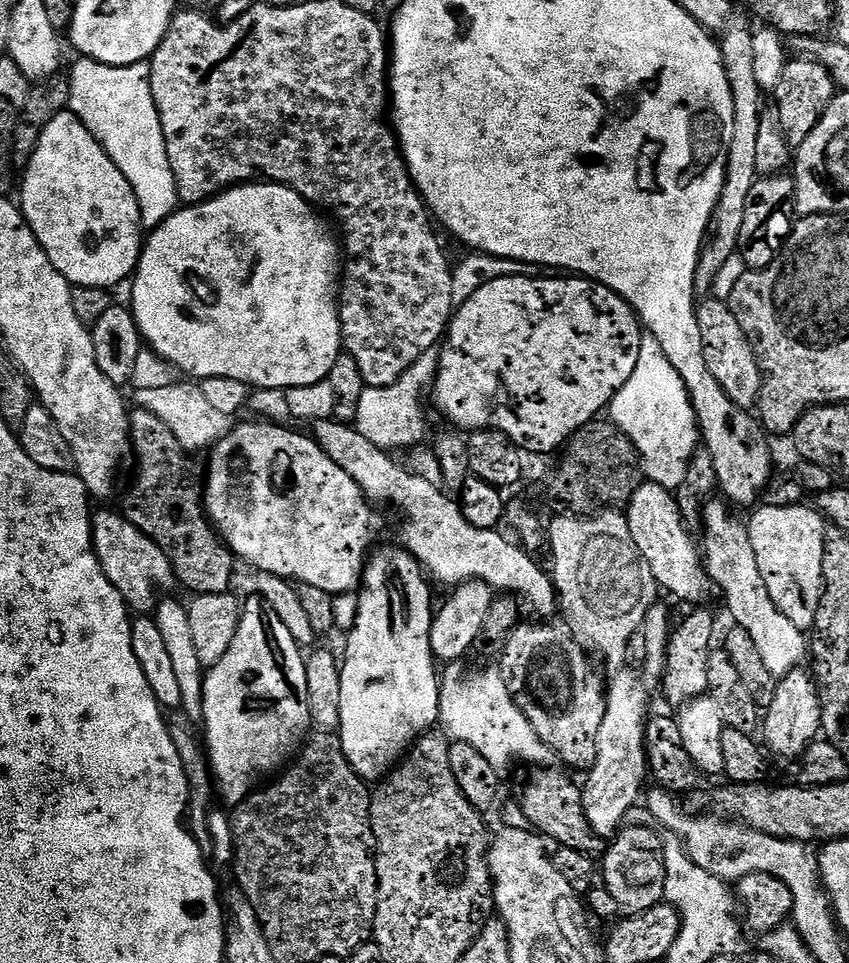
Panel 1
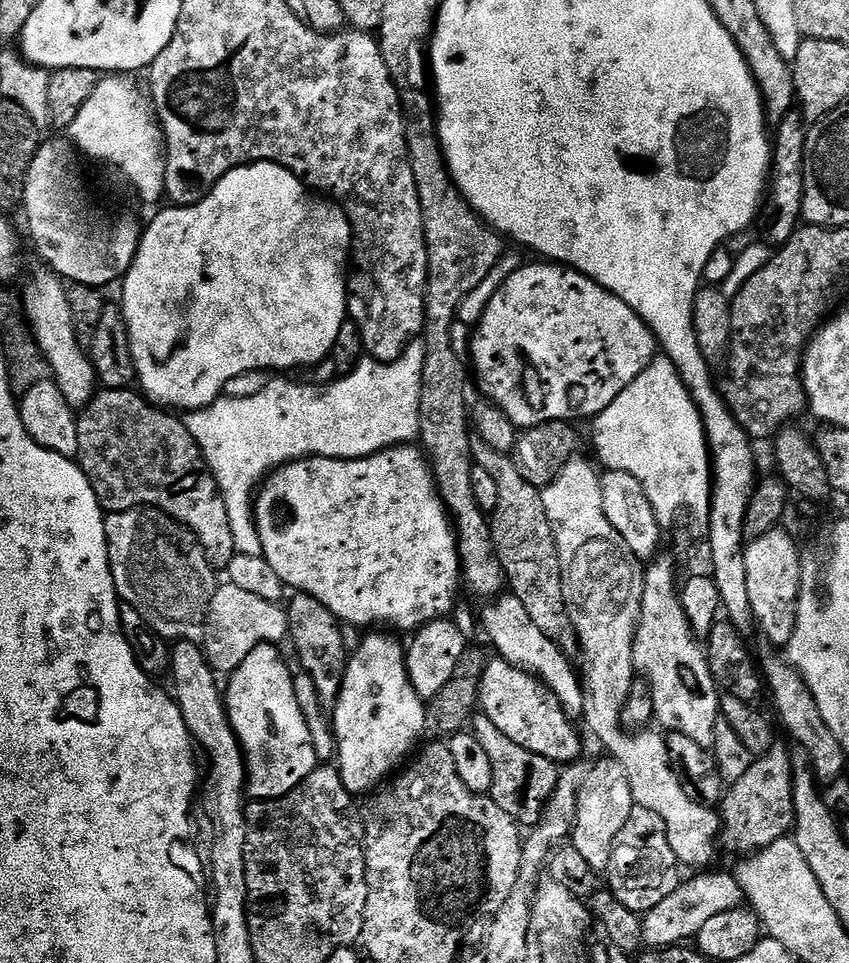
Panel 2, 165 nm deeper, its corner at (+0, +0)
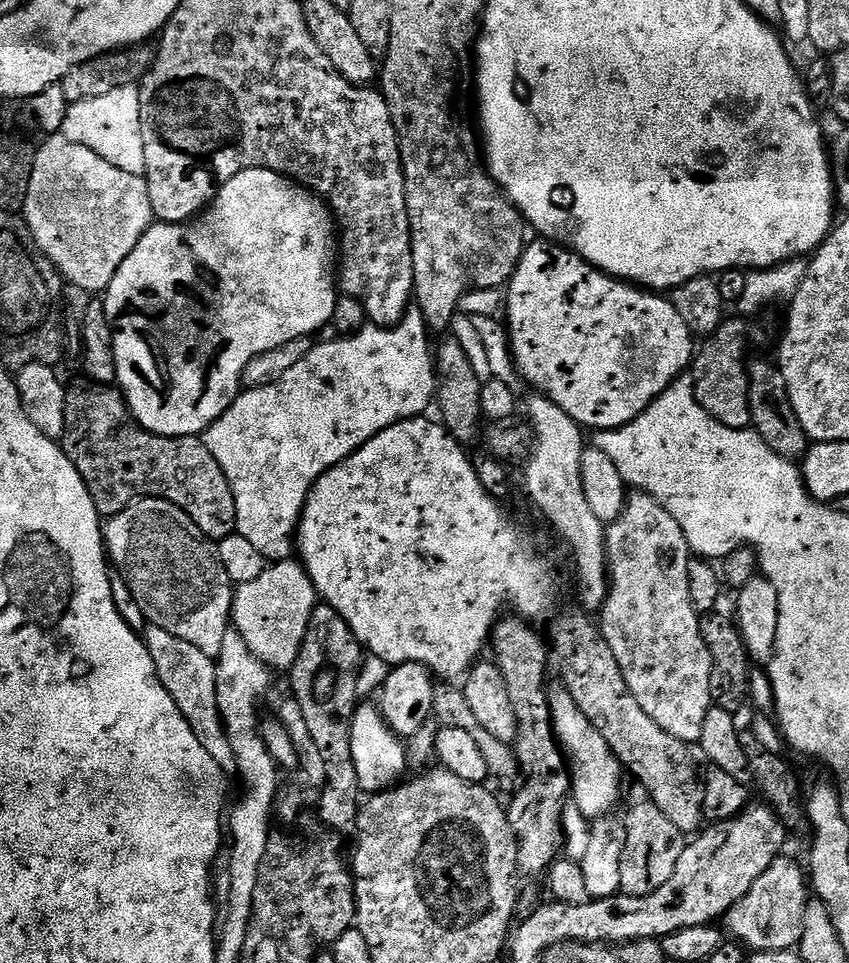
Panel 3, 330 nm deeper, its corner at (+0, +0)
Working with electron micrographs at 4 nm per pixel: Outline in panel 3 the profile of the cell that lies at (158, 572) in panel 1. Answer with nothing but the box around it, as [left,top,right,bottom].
[102,499,234,658]

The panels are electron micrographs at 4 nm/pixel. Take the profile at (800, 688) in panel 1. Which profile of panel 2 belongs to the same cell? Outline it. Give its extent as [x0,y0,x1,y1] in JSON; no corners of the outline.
[722,747,796,858]

